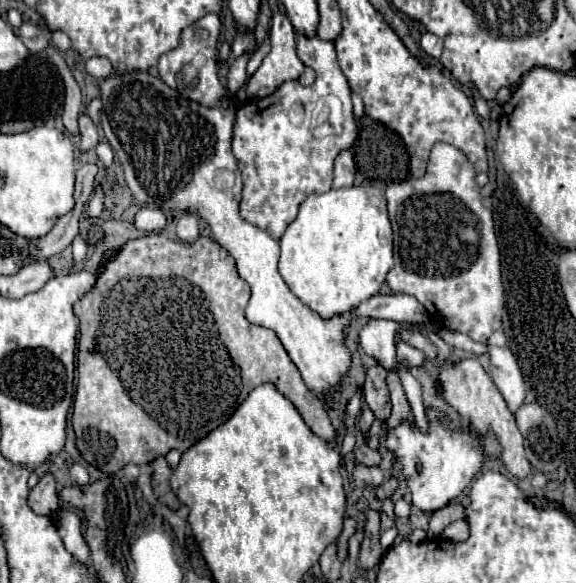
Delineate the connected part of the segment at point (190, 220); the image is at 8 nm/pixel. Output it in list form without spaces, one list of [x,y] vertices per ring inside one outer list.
[[[183,214],[177,222],[177,236],[185,244],[193,244],[199,238],[199,222],[195,214]]]

